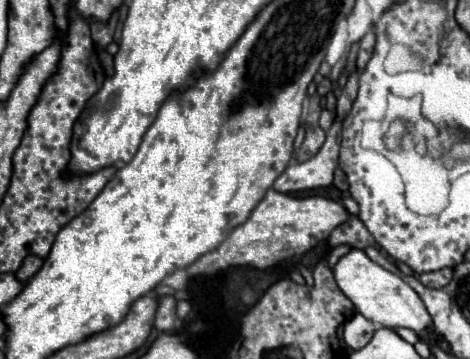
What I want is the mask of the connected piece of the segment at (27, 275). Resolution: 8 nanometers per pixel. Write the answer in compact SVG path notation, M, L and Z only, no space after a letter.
M28 256L28 260L24 260L24 264L22 264L20 272L16 272L18 280L28 282L28 280L30 280L38 270L40 270L40 266L42 266L42 260L40 260L38 256Z

